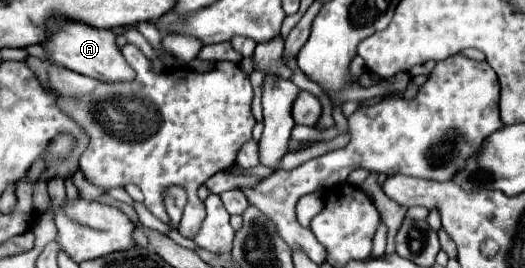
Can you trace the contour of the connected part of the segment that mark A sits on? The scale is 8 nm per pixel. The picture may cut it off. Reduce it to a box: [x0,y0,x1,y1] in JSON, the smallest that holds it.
[43,21,135,83]

